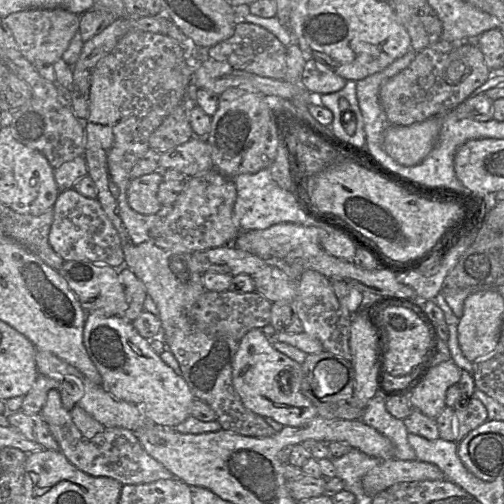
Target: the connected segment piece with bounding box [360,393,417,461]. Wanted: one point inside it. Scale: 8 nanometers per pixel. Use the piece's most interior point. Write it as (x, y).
(375, 414)

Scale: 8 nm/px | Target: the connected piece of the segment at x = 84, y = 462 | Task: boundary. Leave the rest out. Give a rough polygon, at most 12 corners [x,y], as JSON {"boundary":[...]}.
{"boundary":[[48,391],[39,415],[71,464],[122,485],[175,478],[133,431],[84,436]]}

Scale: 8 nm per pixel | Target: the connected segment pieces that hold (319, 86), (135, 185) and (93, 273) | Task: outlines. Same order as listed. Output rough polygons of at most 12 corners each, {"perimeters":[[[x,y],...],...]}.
{"perimeters":[[[308,58],[301,83],[310,93],[341,90],[346,79]],[[162,170],[131,179],[127,201],[139,214],[157,214]],[[64,261],[58,272],[85,312],[124,315],[118,269]]]}

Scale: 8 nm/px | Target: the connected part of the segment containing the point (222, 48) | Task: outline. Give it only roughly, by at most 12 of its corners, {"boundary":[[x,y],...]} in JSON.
{"boundary":[[237,23],[207,56],[276,80],[286,47],[265,28]]}

